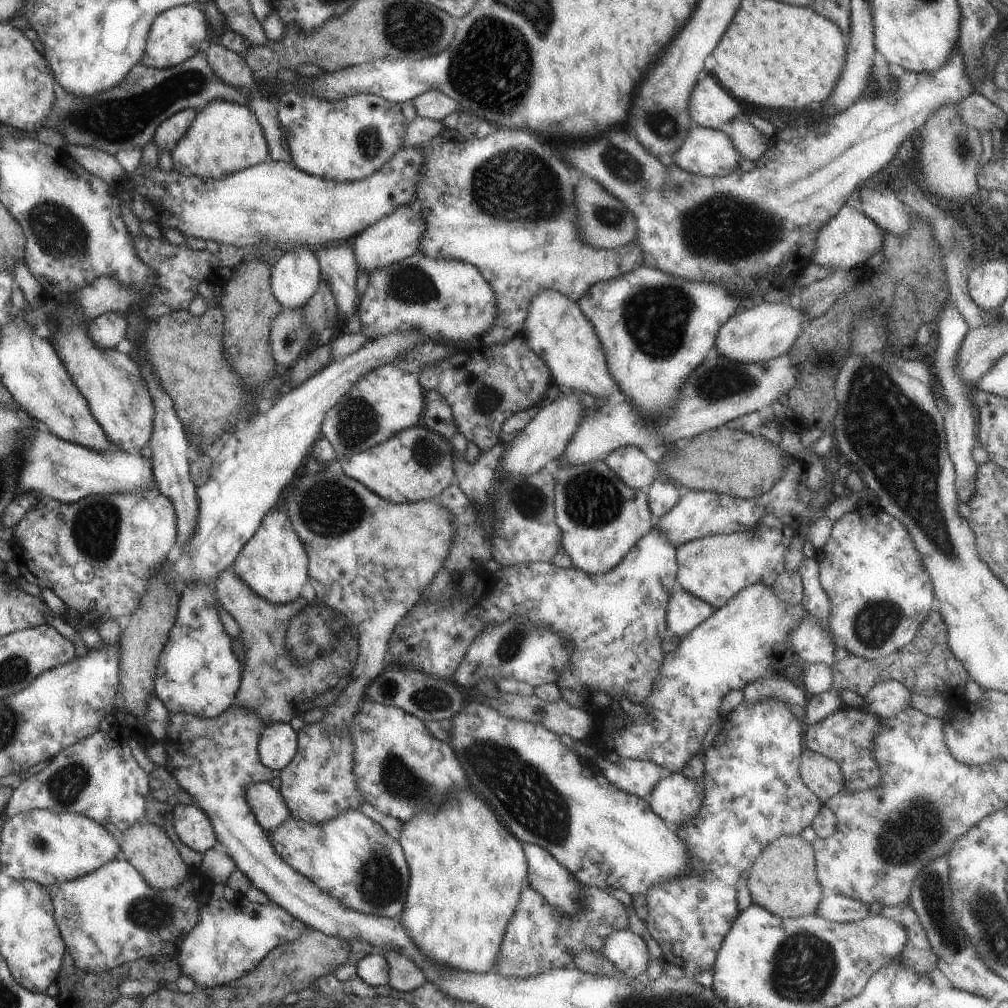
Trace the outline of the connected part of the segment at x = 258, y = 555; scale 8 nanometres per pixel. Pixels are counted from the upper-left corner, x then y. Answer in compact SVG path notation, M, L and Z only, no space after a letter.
M276 510L269 512L252 538L239 550L230 568L255 595L274 604L288 604L300 597L302 586L309 580L309 560L301 538L293 529L290 517Z

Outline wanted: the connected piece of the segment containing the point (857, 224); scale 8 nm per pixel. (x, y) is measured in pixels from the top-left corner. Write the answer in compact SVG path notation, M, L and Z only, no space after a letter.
M854 201L846 203L818 233L815 248L809 254L817 265L832 269L854 270L881 250L885 233L873 220L860 212Z

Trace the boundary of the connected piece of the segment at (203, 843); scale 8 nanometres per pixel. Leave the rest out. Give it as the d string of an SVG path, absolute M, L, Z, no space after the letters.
M181 804L172 813L174 830L188 848L205 853L218 846L209 816L201 808L195 804Z

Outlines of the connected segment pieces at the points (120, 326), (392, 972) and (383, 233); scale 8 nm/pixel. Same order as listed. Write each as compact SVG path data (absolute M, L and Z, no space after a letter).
M107 312L97 316L88 324L90 338L103 349L116 349L117 344L127 336L129 324L124 315Z
M376 949L374 953L386 957L389 964L389 985L399 991L413 991L426 981L424 971L412 960L397 951Z
M417 198L410 205L398 207L396 211L383 216L365 231L356 235L353 251L359 270L370 274L377 268L390 267L418 252L424 227L425 221Z

